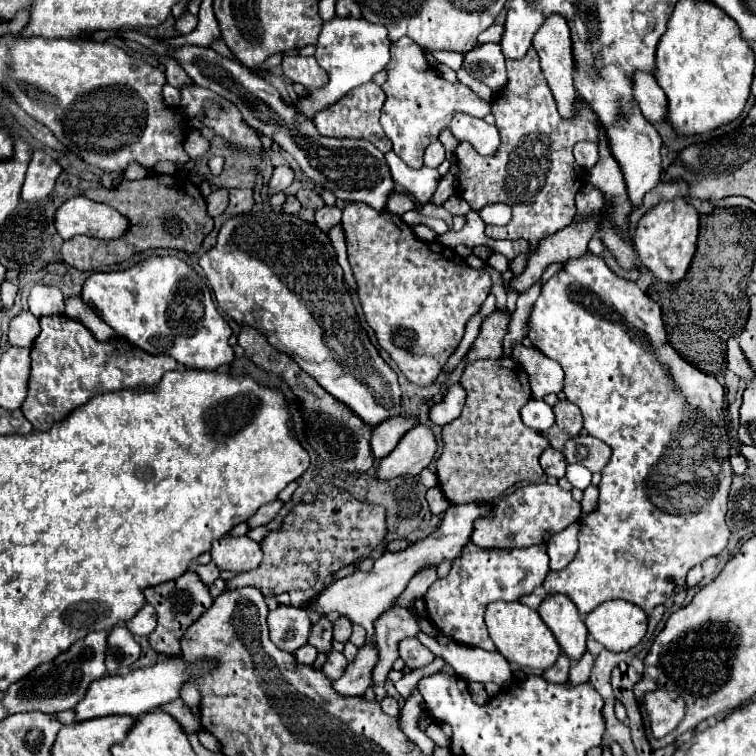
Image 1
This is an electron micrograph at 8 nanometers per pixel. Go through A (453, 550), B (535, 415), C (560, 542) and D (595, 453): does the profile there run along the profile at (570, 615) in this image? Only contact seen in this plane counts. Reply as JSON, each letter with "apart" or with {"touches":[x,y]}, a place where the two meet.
{"A":"apart","B":"apart","C":"apart","D":"apart"}

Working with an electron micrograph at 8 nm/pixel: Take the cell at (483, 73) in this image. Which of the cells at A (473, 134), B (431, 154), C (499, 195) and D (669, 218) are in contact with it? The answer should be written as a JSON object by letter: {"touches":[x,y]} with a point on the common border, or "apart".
{"A":"apart","B":"apart","C":{"touches":[506,77]},"D":"apart"}

